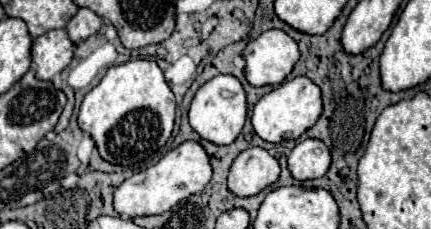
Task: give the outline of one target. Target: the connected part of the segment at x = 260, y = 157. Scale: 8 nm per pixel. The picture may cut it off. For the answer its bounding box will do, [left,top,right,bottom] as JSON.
[228,148,280,196]

